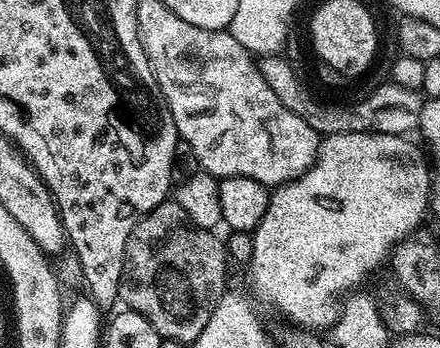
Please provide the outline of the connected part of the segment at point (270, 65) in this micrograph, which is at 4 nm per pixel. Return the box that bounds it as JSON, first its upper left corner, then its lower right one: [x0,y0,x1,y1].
[257,54,423,137]

